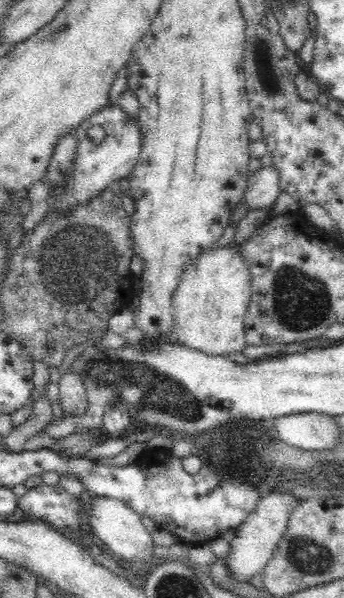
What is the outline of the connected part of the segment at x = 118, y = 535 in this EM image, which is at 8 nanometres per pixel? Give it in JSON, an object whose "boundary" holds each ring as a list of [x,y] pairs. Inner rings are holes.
{"boundary":[[[89,496],[86,503],[88,521],[90,521],[96,540],[110,548],[115,560],[120,559],[129,563],[139,561],[143,564],[154,557],[154,547],[156,546],[154,538],[140,521],[141,517],[132,509],[129,509],[120,500],[102,496]]]}

